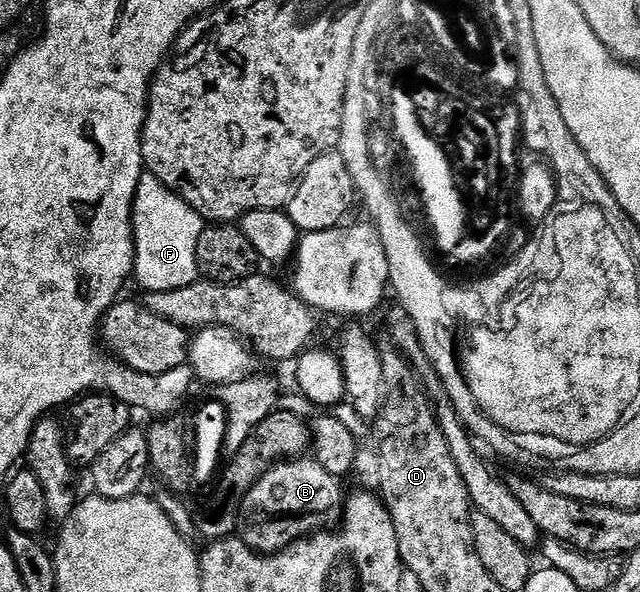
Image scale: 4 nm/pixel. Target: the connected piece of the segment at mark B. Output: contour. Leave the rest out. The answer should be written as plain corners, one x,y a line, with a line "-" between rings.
312,457
286,459
276,463
243,497
237,526
239,538
252,551
273,555
292,543
308,539
310,535
340,524
345,517
346,492
341,492
342,480
327,473

